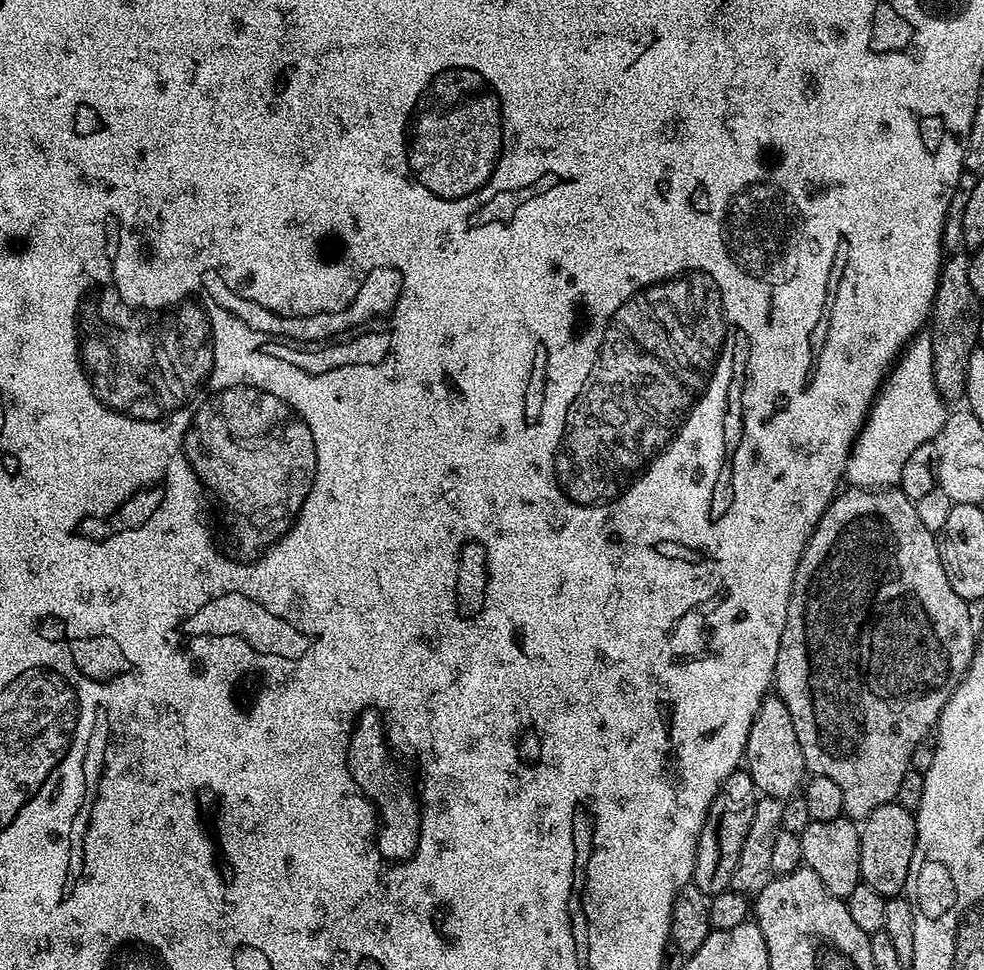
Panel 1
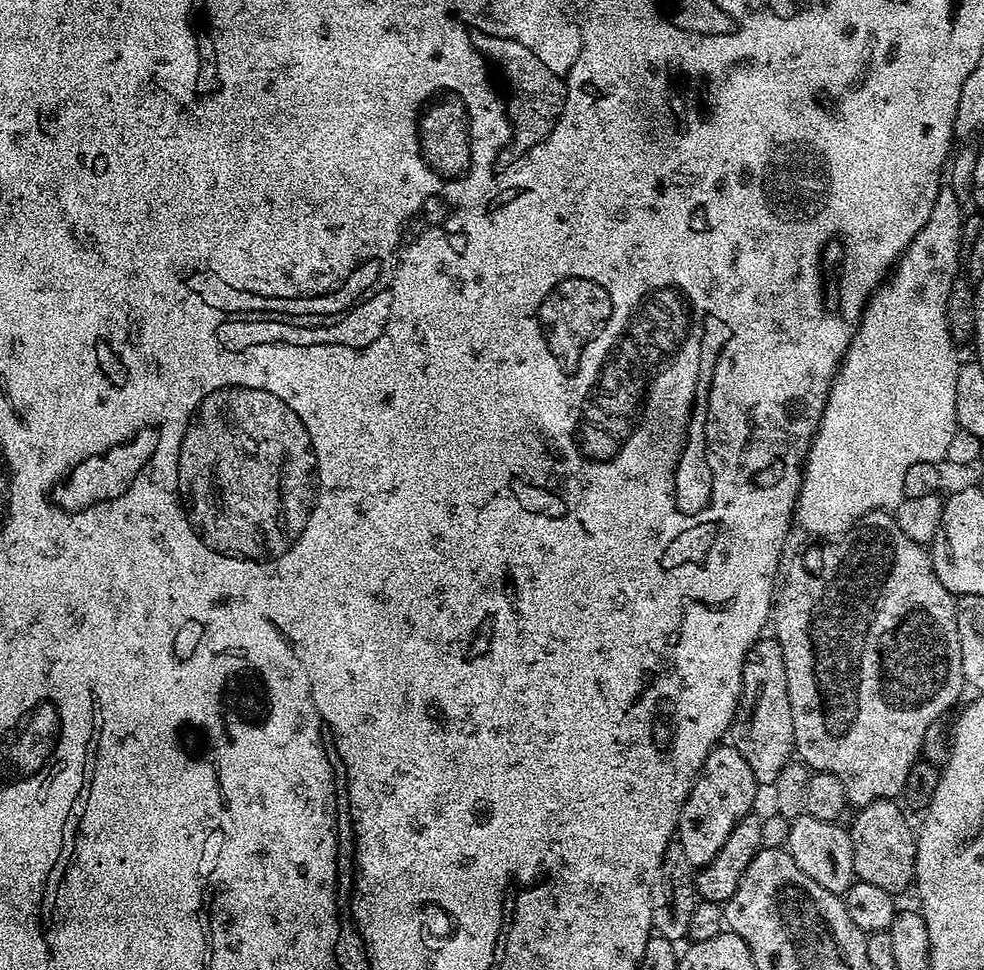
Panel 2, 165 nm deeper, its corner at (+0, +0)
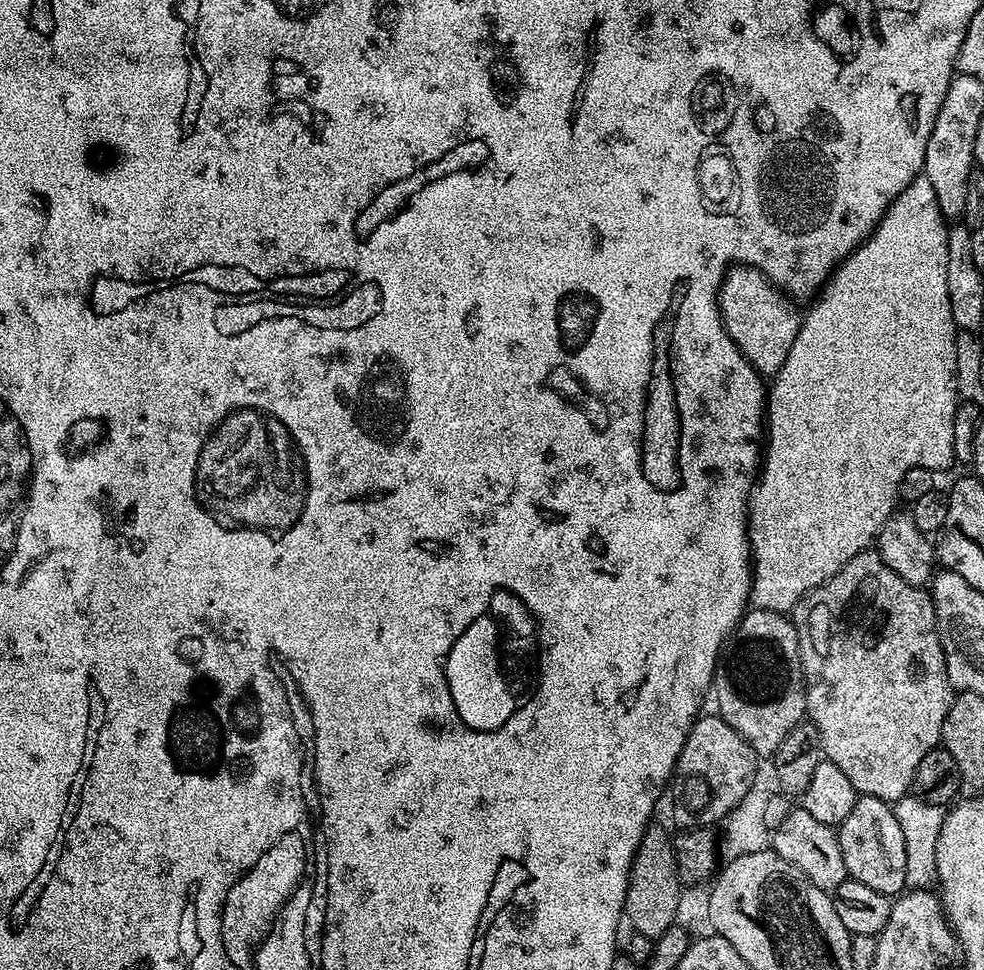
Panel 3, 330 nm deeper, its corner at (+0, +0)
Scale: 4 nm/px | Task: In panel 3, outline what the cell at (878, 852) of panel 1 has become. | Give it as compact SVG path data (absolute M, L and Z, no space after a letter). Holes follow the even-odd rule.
M857 795L854 810L846 814L846 818L838 826L840 845L842 846L842 862L846 862L849 877L862 886L870 886L870 890L878 890L878 894L895 898L906 888L906 845L902 838L902 829L893 812L893 805L887 800L879 800L873 796Z

